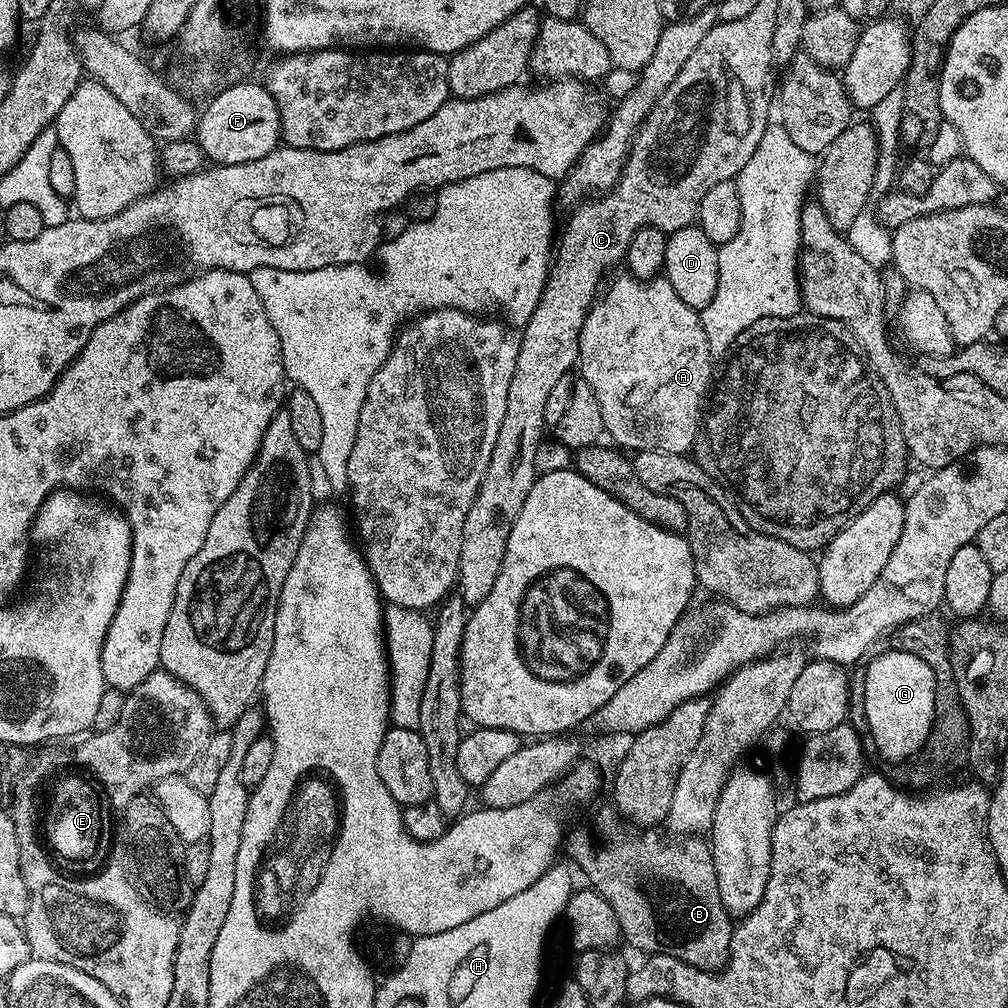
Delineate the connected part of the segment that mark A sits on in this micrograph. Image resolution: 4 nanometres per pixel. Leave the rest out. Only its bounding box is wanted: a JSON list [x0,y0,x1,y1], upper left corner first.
[578,274,714,455]

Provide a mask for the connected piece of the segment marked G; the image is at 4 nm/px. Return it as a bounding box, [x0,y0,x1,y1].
[864,652,938,764]

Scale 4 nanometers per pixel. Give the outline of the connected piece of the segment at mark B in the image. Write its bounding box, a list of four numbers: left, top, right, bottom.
[572,816,734,972]

